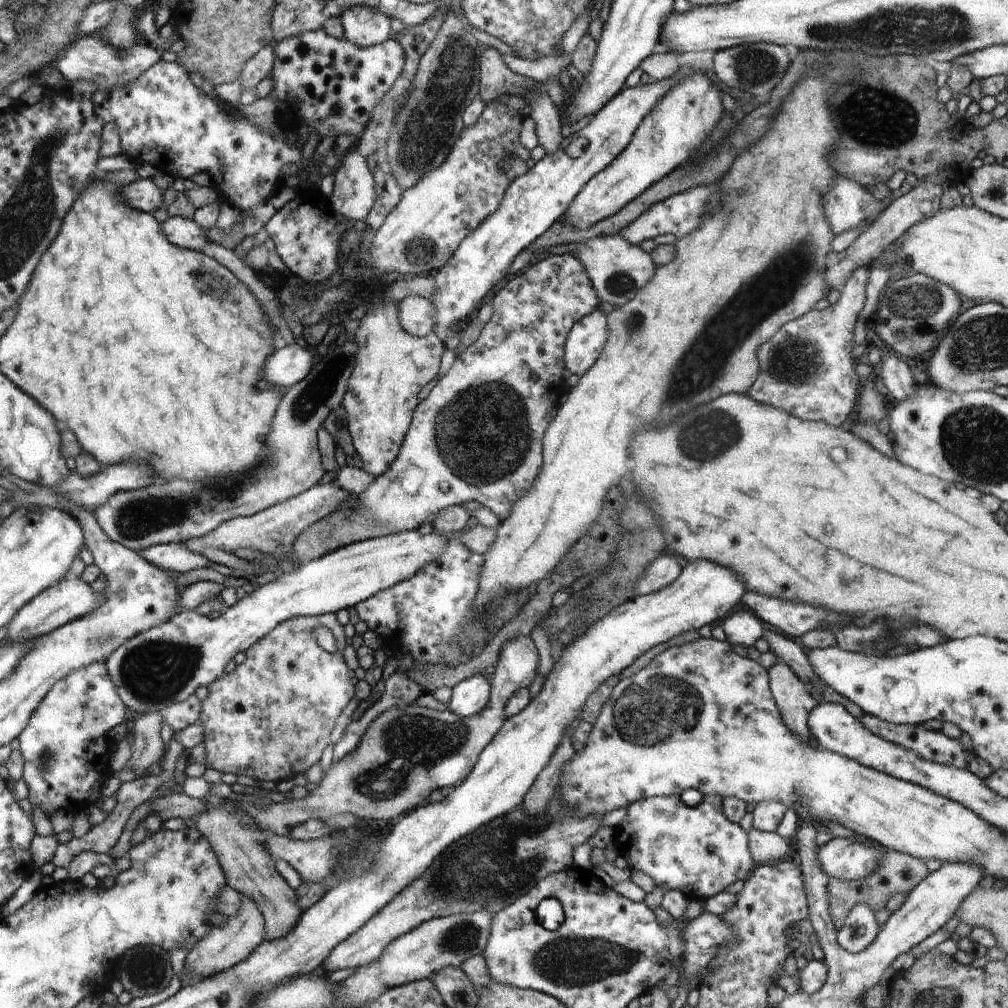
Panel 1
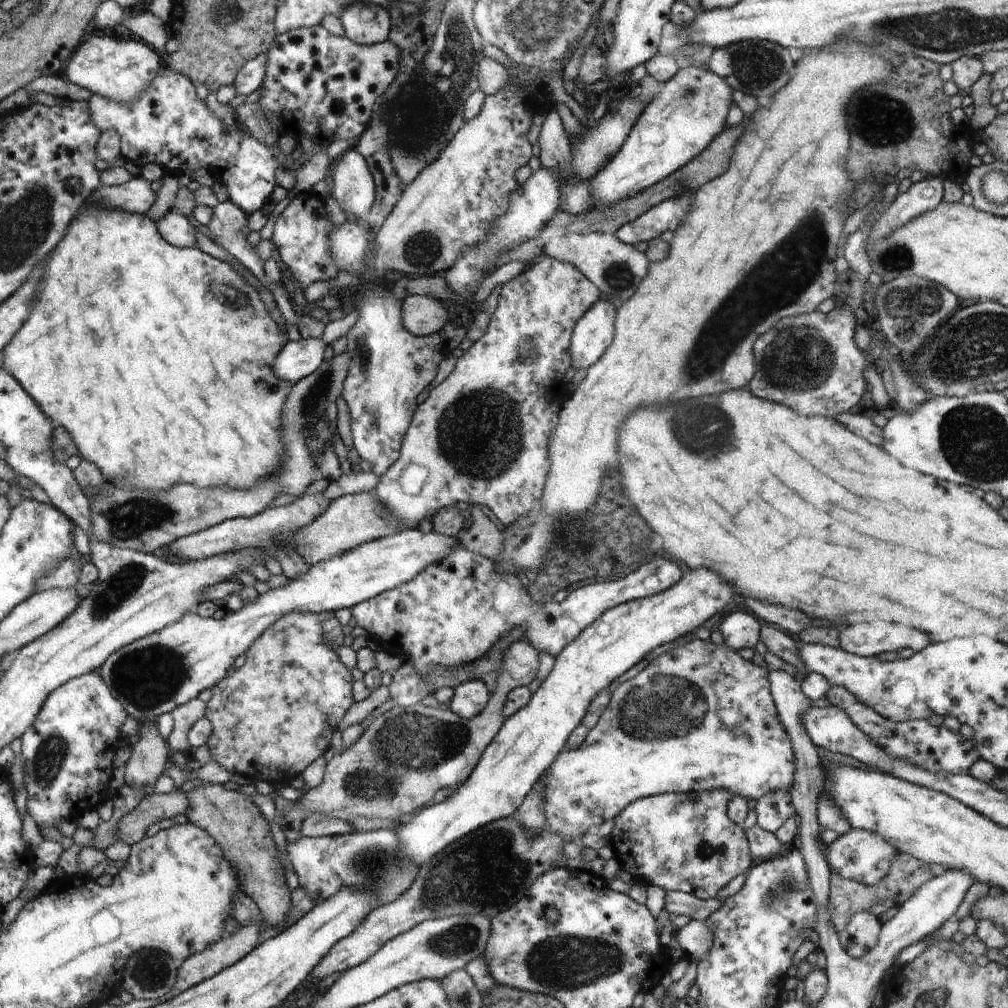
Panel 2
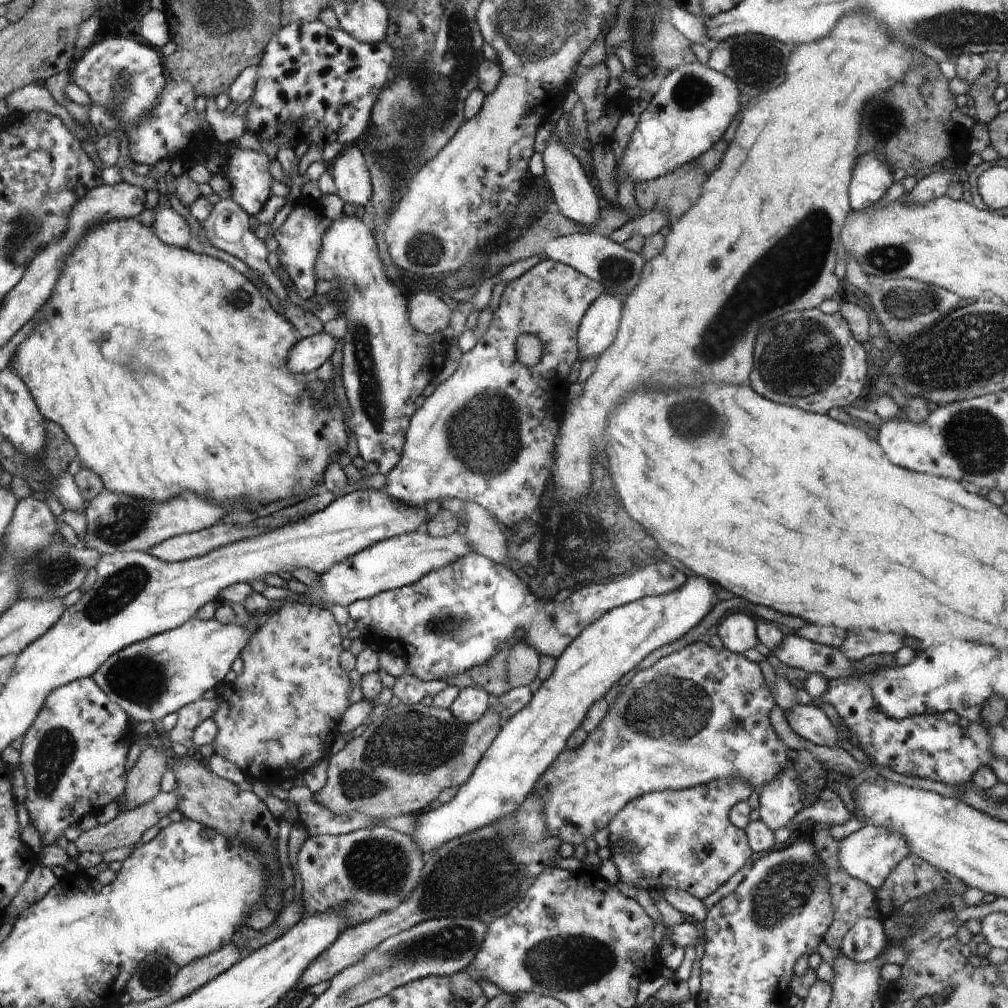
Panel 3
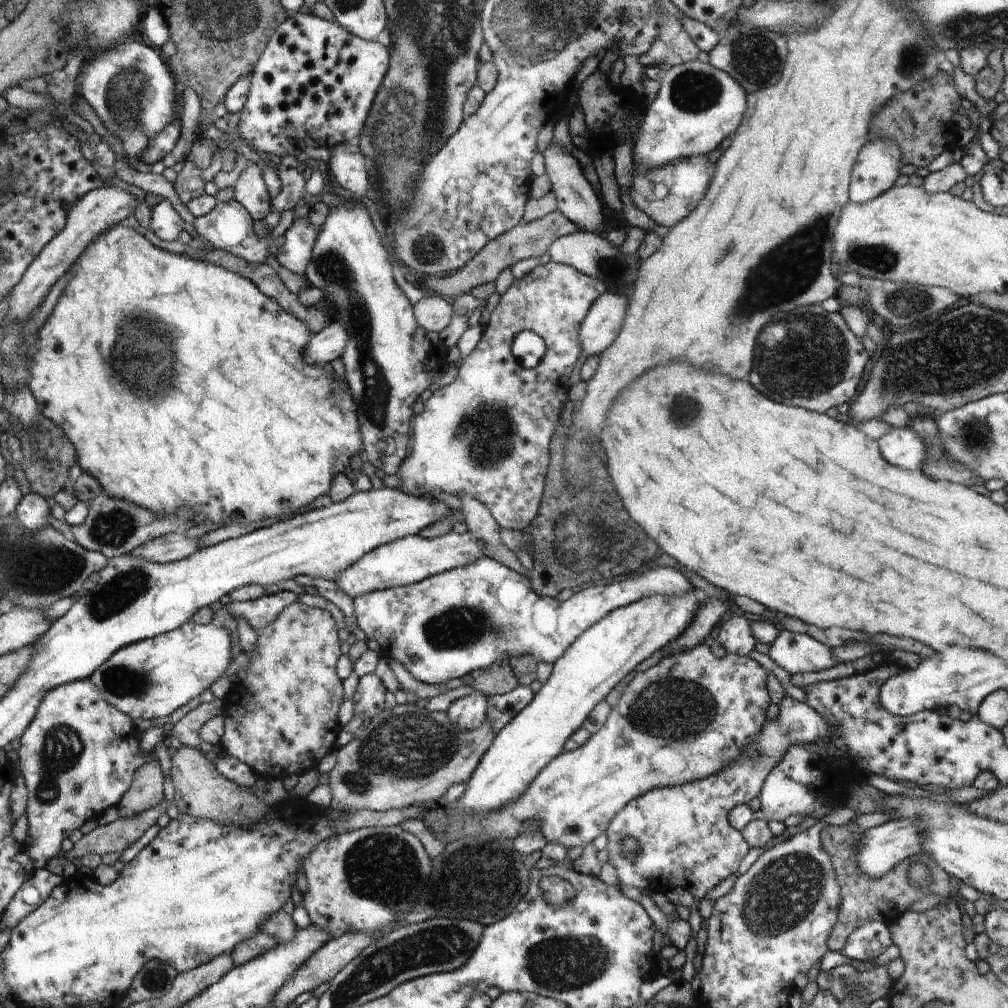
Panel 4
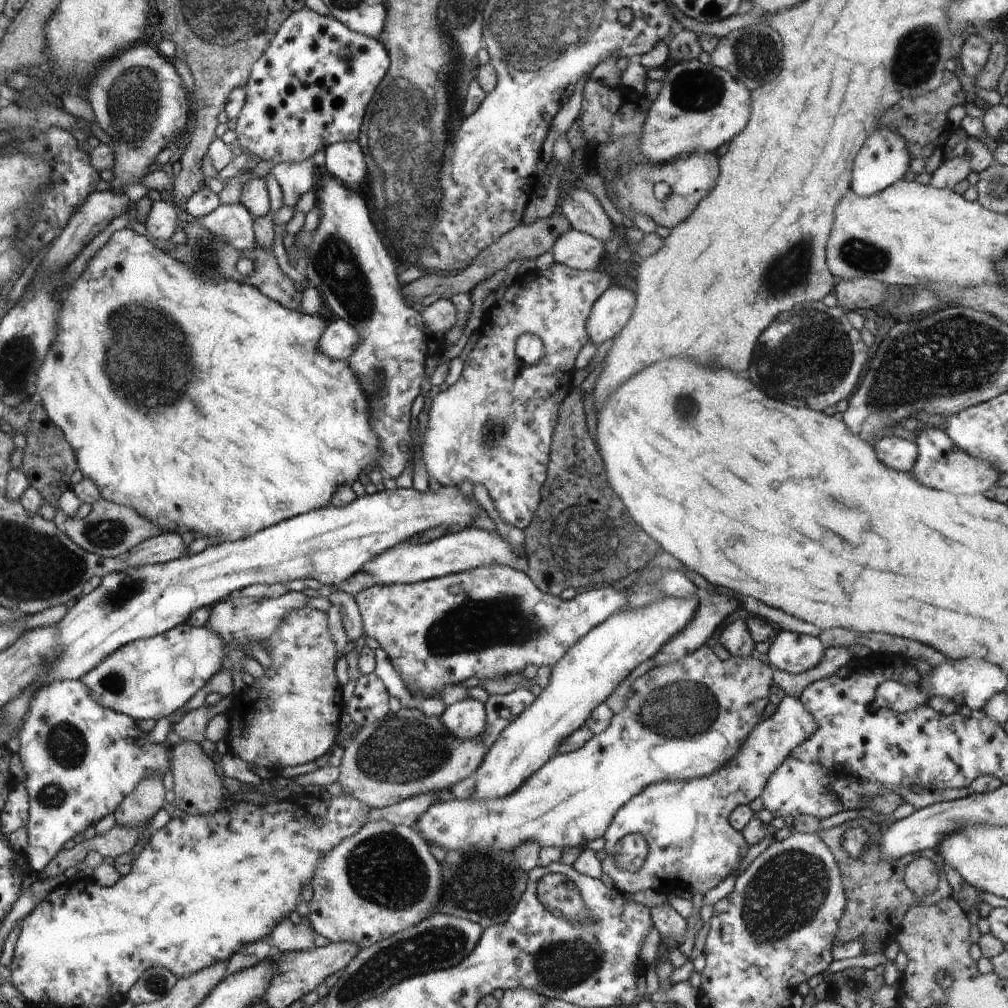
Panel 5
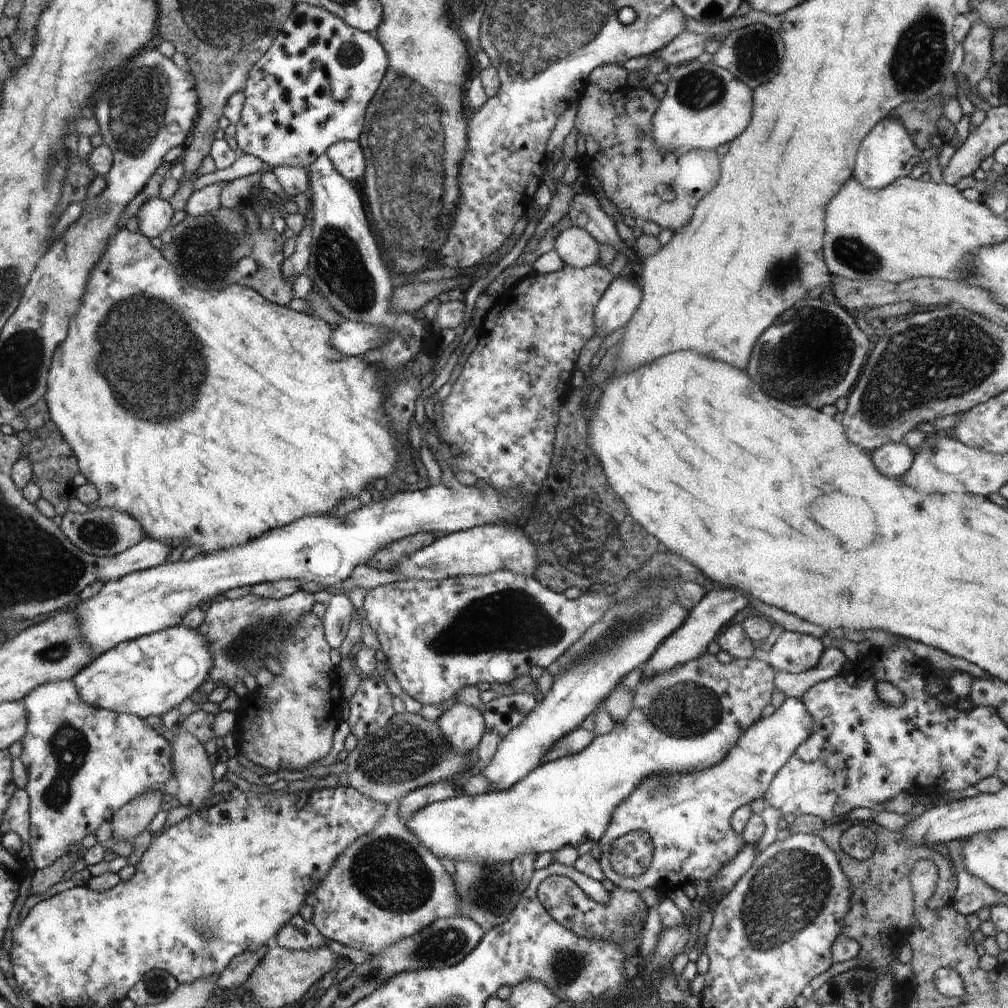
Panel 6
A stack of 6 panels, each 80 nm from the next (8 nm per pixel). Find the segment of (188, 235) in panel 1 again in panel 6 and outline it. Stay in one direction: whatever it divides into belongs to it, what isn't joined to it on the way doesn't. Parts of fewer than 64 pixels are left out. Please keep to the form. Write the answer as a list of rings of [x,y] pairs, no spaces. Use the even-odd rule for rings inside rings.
[[[150,197],[140,206],[138,216],[138,232],[157,243],[157,237],[170,226],[173,208],[169,201],[160,197]]]

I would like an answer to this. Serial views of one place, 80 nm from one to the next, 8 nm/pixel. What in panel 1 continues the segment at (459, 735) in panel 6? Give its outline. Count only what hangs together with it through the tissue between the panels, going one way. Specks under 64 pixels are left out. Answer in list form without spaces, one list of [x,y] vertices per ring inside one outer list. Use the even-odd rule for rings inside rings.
[[[476,674],[458,682],[451,689],[448,710],[460,717],[468,717],[483,711],[491,700],[492,686],[486,676]]]

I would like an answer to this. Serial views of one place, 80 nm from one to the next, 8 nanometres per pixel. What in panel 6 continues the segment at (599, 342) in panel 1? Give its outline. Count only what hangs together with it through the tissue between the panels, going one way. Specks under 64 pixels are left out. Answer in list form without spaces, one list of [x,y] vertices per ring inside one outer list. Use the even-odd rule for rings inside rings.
[[[615,278],[594,309],[597,334],[602,337],[624,326],[638,308],[643,290],[631,278]]]

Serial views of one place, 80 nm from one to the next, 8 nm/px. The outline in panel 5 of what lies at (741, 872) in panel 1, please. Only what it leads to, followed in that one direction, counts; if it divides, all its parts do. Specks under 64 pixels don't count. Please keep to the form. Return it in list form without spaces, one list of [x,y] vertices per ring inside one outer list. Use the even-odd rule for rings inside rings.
[[[786,695],[776,708],[776,711],[767,720],[762,719],[756,728],[748,735],[743,742],[736,756],[732,757],[722,768],[708,773],[707,775],[688,779],[686,781],[660,781],[649,784],[643,791],[619,808],[612,822],[605,832],[605,846],[603,848],[607,857],[601,862],[601,869],[608,874],[615,884],[615,888],[626,896],[634,895],[634,888],[638,888],[638,882],[634,884],[634,874],[618,868],[615,864],[614,847],[618,841],[627,834],[640,833],[648,843],[648,854],[643,867],[639,870],[644,886],[642,888],[653,888],[653,878],[662,882],[662,891],[671,892],[682,890],[690,892],[703,892],[718,886],[729,874],[736,872],[740,862],[746,856],[749,849],[745,836],[737,831],[729,821],[731,812],[742,804],[752,802],[764,790],[770,775],[787,759],[792,749],[802,744],[818,728],[816,719],[802,704],[799,698]]]

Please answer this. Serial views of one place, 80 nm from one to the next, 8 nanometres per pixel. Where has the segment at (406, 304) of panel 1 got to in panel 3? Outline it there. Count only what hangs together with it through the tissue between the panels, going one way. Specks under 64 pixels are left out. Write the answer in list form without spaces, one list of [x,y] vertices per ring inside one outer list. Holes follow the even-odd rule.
[[[420,291],[412,294],[409,301],[409,316],[413,327],[432,335],[441,332],[450,324],[450,308],[436,295]]]

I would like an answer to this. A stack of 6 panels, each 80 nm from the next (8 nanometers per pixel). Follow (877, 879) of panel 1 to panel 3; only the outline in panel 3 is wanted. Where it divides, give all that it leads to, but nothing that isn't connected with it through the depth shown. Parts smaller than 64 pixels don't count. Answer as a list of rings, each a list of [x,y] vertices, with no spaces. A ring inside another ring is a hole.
[[[828,826],[816,827],[812,835],[812,841],[815,844],[817,854],[828,860],[826,875],[829,891],[831,892],[833,923],[823,938],[833,951],[841,948],[840,944],[843,936],[858,920],[863,918],[878,919],[879,921],[888,919],[894,914],[898,914],[898,908],[908,900],[919,899],[926,894],[935,893],[946,882],[935,866],[928,864],[916,855],[909,854],[890,871],[880,888],[872,888],[863,880],[850,876],[838,862],[836,855],[839,854],[840,841],[832,837],[830,829]]]

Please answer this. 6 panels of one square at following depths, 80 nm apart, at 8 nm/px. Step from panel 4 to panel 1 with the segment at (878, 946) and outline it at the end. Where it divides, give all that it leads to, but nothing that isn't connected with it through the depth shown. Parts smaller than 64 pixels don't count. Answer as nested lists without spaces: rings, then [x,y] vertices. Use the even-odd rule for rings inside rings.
[[[860,903],[852,908],[842,928],[837,930],[837,941],[845,951],[859,953],[875,941],[879,930],[873,910]]]

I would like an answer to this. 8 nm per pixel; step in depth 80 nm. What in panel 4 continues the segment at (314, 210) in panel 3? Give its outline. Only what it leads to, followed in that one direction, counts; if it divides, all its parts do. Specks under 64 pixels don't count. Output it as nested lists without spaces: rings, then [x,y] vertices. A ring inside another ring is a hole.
[[[307,216],[295,220],[283,234],[286,242],[276,256],[279,264],[288,268],[289,272],[305,276],[317,232]]]

